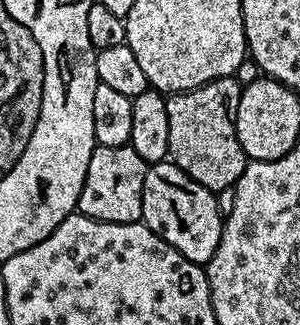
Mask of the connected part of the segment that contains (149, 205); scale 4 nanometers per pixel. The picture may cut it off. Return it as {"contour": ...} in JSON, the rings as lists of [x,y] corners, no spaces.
{"contour":[[[167,159],[151,164],[144,175],[141,224],[160,235],[164,243],[176,247],[184,259],[205,266],[216,255],[220,243],[224,216],[217,205],[216,194],[208,187],[200,187],[173,161]]]}

